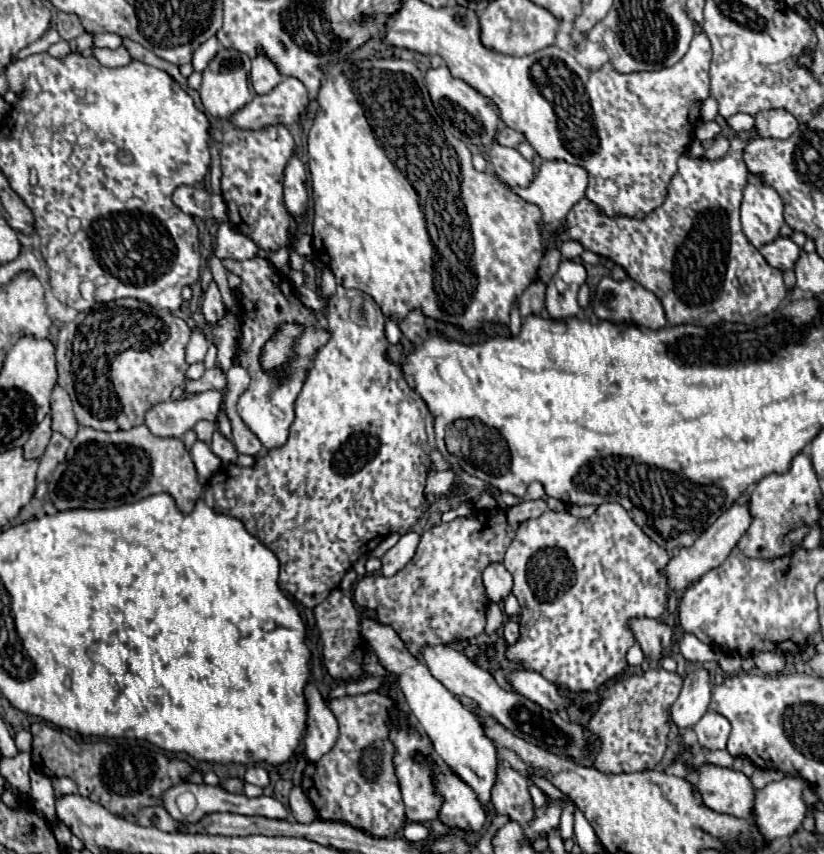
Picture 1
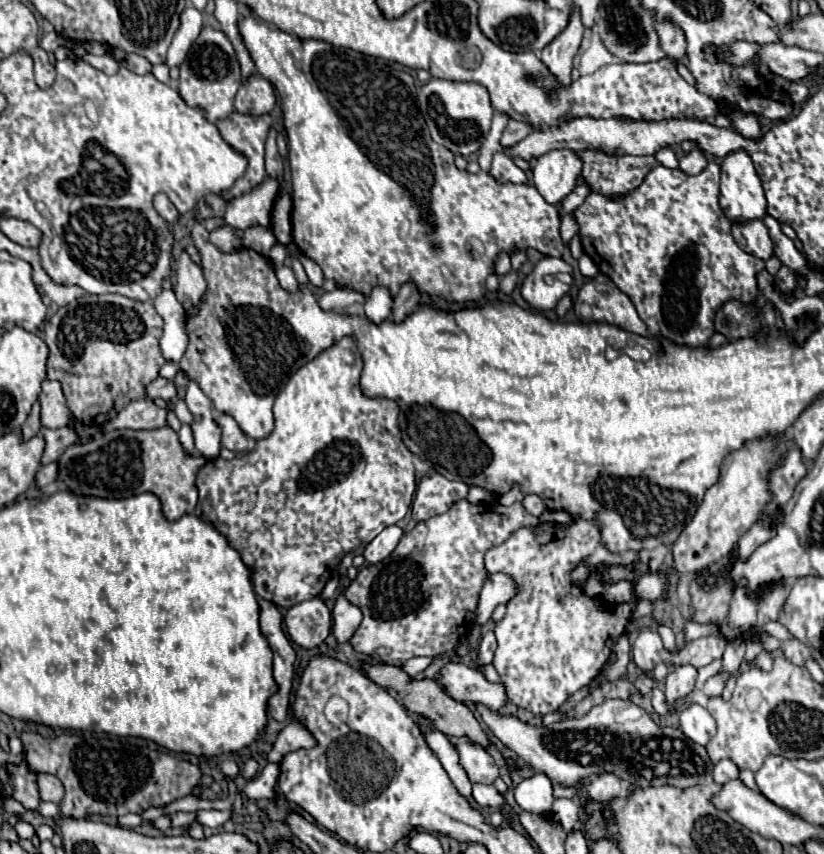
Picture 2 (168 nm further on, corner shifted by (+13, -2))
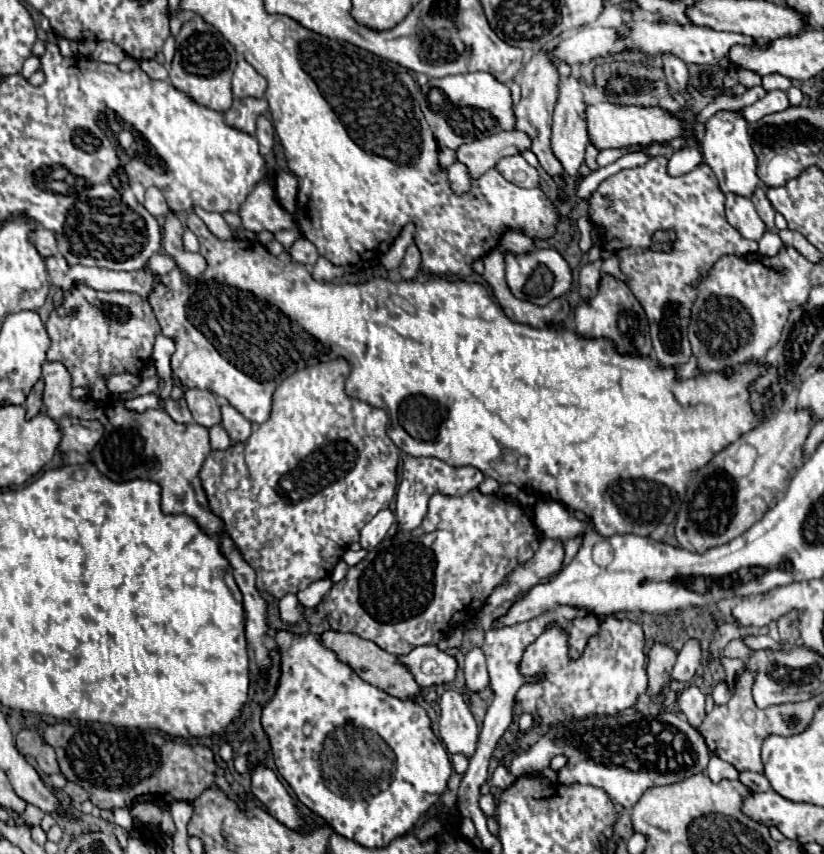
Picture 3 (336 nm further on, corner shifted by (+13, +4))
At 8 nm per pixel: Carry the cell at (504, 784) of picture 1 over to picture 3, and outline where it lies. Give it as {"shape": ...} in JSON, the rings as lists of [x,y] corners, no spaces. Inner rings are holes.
{"shape":[[[444,691],[440,703],[440,737],[448,753],[464,753],[472,757],[478,743],[476,721],[458,691]]]}

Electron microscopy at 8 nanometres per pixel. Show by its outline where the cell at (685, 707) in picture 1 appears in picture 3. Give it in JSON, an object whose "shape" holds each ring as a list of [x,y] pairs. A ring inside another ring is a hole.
{"shape":[[[688,639],[684,643],[684,647],[678,651],[678,659],[676,665],[672,669],[672,679],[676,681],[692,681],[692,677],[696,675],[696,669],[700,665],[702,659],[702,649],[700,649],[700,641],[698,639]]]}

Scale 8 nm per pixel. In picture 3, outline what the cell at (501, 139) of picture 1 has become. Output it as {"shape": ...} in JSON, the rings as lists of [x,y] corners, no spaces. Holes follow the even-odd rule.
{"shape":[[[544,51],[536,53],[536,55],[532,55],[532,59],[528,59],[524,69],[516,75],[516,83],[522,87],[522,99],[516,105],[516,129],[524,131],[532,139],[532,151],[538,159],[544,159],[544,155],[546,155],[546,173],[550,177],[564,179],[562,163],[558,161],[558,157],[554,155],[554,151],[550,147],[550,125],[552,125],[554,101],[558,97],[558,77],[560,77],[558,71],[554,69],[554,65],[550,65],[550,57],[546,57]]]}

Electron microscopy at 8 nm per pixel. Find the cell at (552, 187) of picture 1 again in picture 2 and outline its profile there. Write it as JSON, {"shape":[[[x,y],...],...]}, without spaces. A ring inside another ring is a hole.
{"shape":[[[556,149],[536,159],[532,179],[546,203],[560,203],[574,187],[582,173],[582,161],[570,149]]]}

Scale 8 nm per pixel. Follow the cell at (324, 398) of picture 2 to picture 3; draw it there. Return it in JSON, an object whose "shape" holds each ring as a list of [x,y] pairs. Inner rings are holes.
{"shape":[[[336,359],[330,363],[306,367],[298,373],[292,373],[290,377],[286,377],[274,391],[270,419],[264,421],[262,425],[258,425],[258,429],[252,431],[252,435],[245,443],[235,443],[229,447],[231,450],[212,451],[199,473],[202,487],[206,489],[206,495],[208,495],[212,513],[224,521],[224,531],[234,539],[234,543],[240,549],[240,553],[244,555],[244,559],[256,571],[258,591],[268,591],[276,599],[282,599],[286,593],[298,593],[298,591],[306,589],[310,583],[328,577],[332,573],[334,565],[340,561],[340,557],[348,549],[348,545],[358,541],[358,533],[360,533],[362,525],[366,525],[366,521],[370,521],[370,517],[374,517],[374,513],[378,513],[380,509],[386,509],[390,505],[390,501],[394,499],[398,449],[386,435],[388,417],[382,409],[374,409],[372,405],[366,405],[362,401],[346,397],[344,381],[348,377],[348,371],[350,371],[350,363]]]}

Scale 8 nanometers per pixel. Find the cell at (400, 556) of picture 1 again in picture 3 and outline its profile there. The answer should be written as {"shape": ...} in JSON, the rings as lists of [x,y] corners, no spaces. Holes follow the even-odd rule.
{"shape":[[[382,509],[378,511],[360,531],[360,545],[364,549],[374,549],[382,539],[384,535],[388,533],[388,529],[394,525],[394,513],[390,509]]]}

